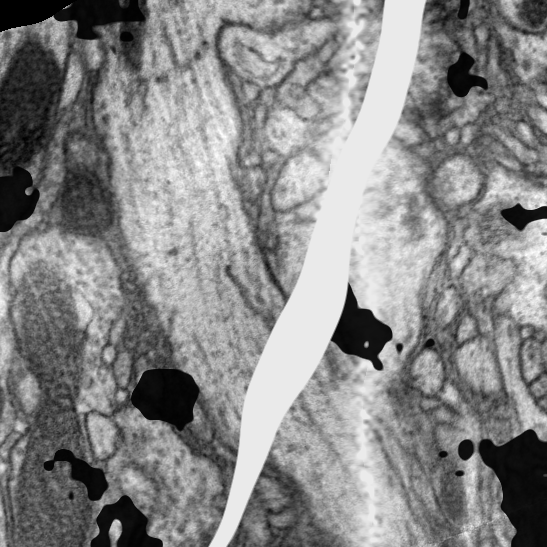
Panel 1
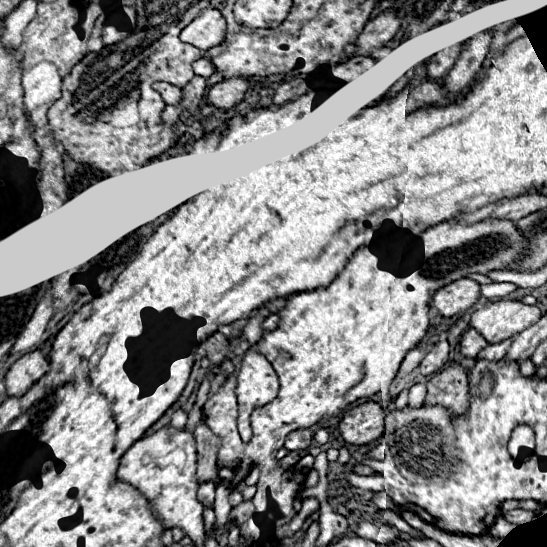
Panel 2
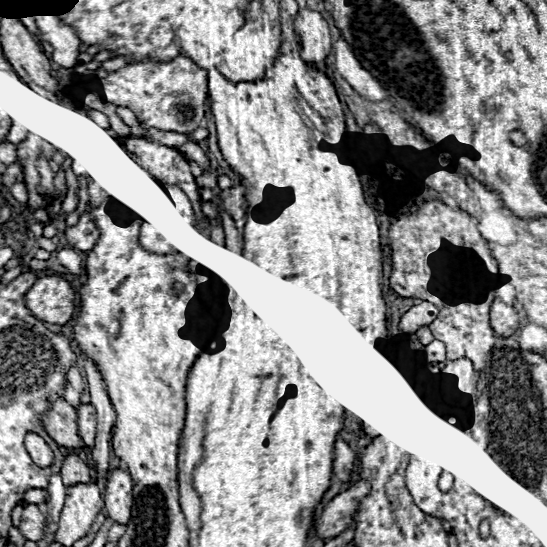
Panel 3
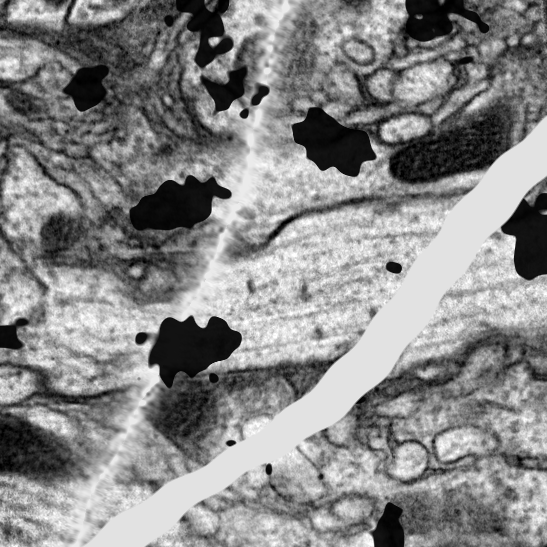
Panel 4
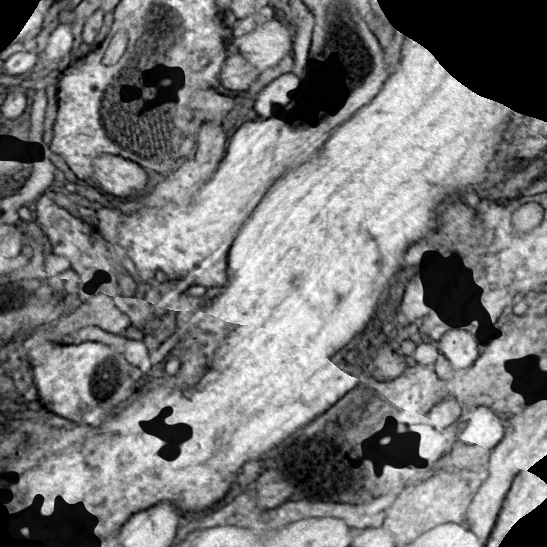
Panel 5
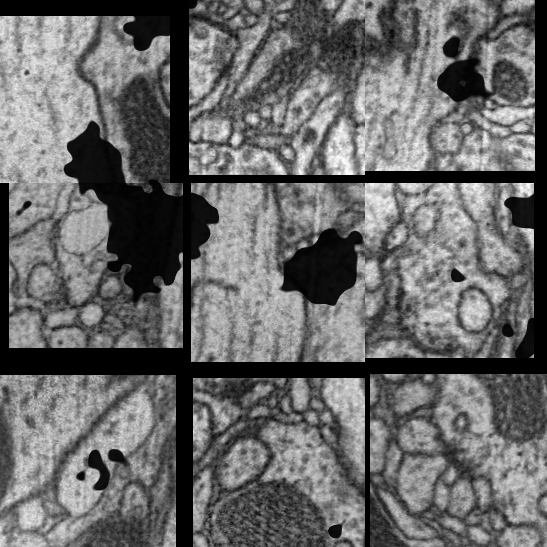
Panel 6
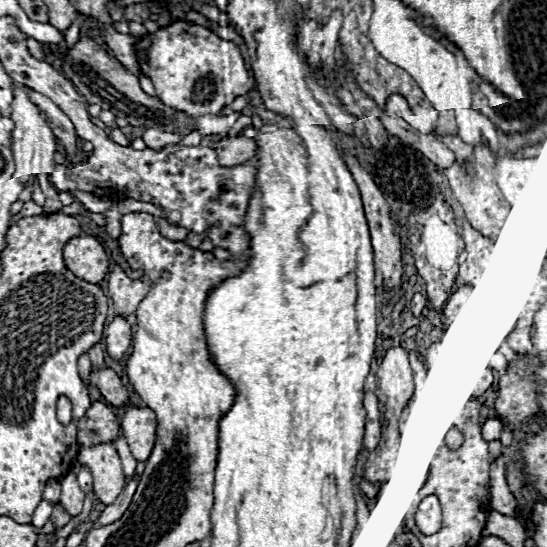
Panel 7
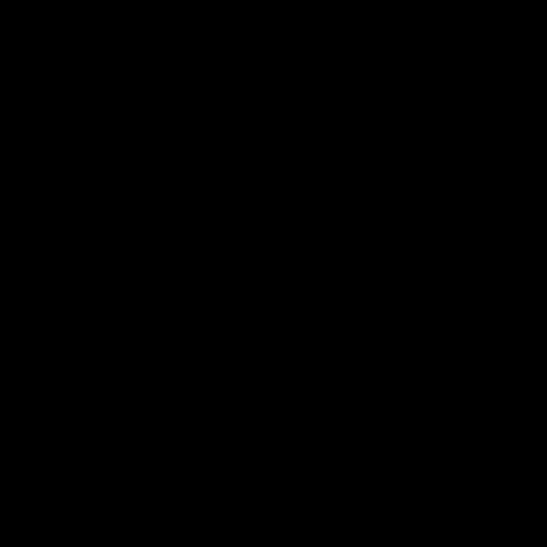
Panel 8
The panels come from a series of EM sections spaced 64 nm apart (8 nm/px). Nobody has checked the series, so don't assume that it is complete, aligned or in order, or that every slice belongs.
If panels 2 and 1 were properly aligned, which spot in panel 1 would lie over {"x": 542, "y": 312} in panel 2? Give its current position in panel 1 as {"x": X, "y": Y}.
{"x": 503, "y": 397}

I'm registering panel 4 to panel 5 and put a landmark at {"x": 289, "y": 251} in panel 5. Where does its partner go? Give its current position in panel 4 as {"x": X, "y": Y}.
{"x": 314, "y": 272}

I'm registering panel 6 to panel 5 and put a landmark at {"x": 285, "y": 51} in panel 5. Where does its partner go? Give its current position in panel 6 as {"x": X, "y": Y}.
{"x": 399, "y": 487}

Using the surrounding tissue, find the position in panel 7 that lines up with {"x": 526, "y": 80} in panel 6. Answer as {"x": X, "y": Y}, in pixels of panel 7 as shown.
{"x": 188, "y": 81}

